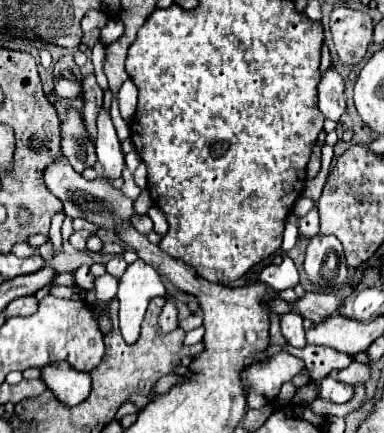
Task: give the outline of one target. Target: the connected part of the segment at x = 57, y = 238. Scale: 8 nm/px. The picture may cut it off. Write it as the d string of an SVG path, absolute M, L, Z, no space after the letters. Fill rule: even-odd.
M57 212L57 216L53 216L53 222L51 222L51 232L49 232L49 238L53 242L53 248L55 252L61 250L61 224L65 220L65 212Z

